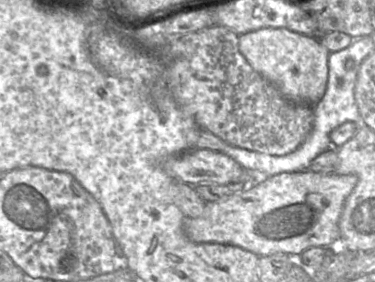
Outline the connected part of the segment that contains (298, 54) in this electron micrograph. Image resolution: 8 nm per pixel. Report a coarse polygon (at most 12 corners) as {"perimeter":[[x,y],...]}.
{"perimeter":[[239,35],[252,68],[288,100],[325,94],[330,52],[315,36]]}

